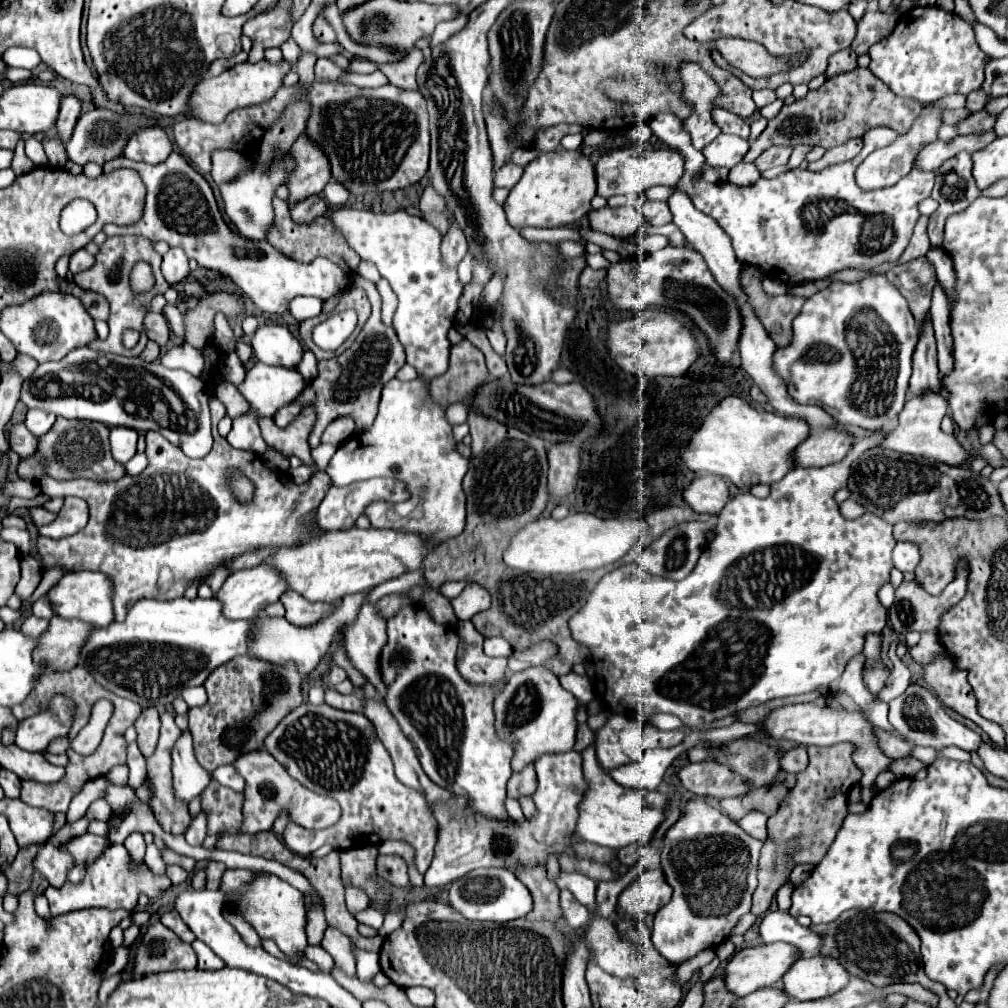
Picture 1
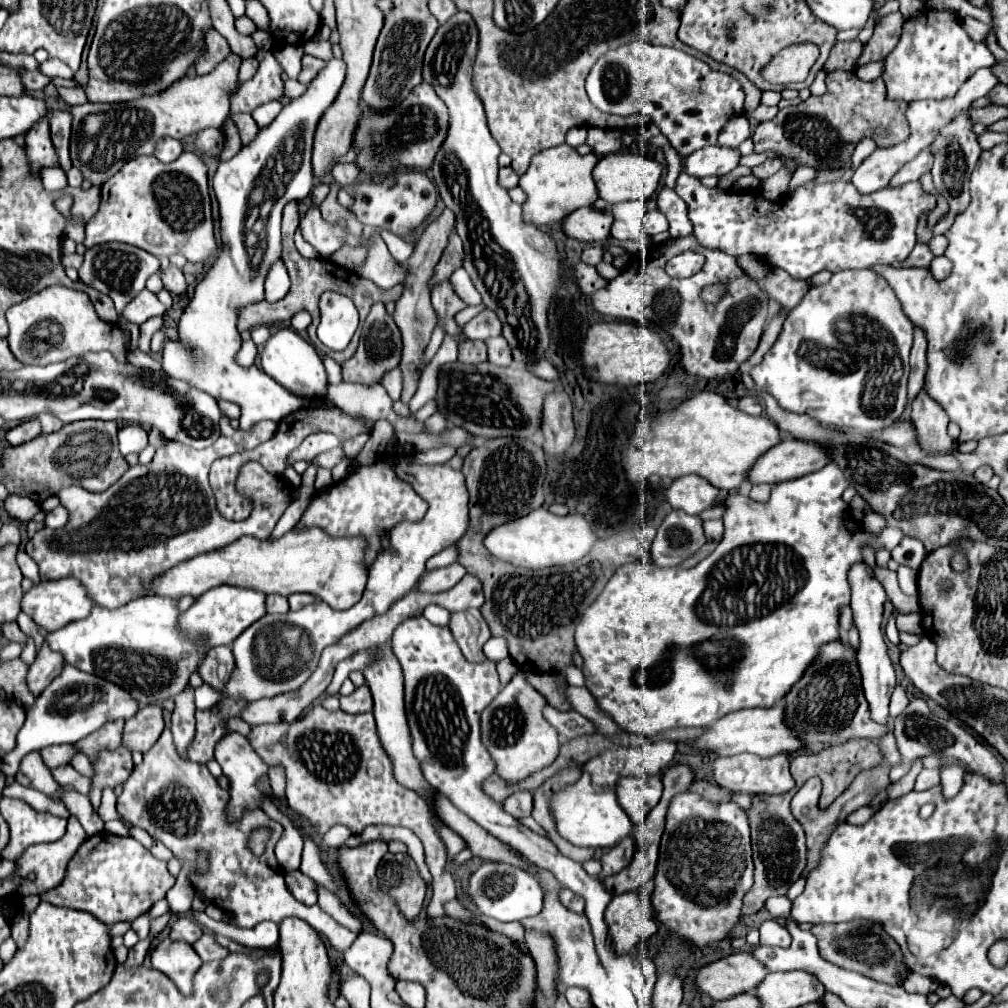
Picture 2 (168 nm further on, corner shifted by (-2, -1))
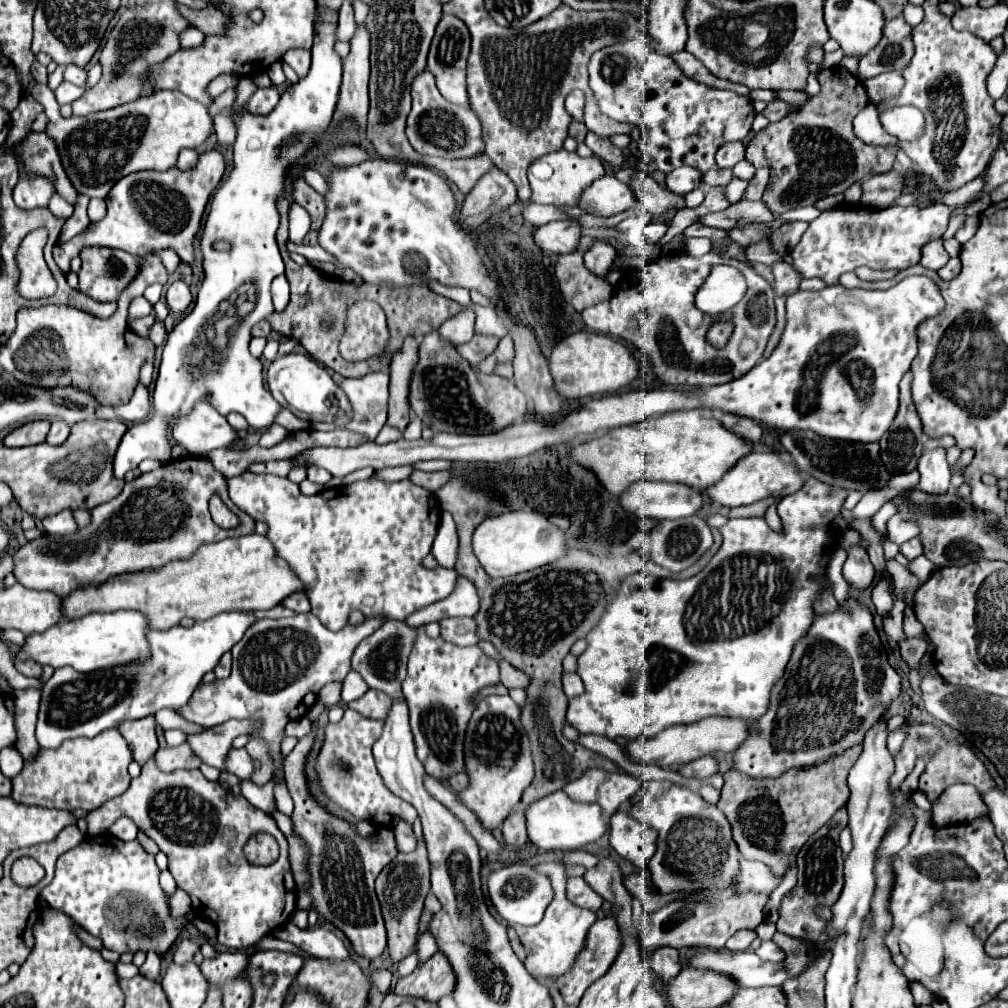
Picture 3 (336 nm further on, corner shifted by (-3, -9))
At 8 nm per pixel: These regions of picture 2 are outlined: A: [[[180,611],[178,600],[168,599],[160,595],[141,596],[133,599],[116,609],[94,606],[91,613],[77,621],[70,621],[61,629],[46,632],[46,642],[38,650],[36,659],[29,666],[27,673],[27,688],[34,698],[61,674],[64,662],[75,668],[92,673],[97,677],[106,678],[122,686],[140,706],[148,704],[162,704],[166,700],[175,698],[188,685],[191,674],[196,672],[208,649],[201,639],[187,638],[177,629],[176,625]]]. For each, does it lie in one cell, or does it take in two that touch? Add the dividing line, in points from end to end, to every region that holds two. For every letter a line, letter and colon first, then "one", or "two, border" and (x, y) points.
A: two, border (46, 642), (52, 650), (62, 656), (64, 661)

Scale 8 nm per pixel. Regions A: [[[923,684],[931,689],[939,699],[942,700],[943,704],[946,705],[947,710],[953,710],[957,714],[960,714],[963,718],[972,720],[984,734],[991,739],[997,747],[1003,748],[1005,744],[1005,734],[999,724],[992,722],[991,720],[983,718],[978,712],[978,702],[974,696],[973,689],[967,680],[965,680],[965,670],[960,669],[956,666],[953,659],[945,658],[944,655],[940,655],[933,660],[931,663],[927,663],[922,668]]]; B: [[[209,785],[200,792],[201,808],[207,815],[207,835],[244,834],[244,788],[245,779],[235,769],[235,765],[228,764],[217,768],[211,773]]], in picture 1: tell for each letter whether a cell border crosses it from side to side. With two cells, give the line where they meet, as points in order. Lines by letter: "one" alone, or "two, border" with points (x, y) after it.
A: one
B: two, border (211, 777), (236, 791), (243, 791)

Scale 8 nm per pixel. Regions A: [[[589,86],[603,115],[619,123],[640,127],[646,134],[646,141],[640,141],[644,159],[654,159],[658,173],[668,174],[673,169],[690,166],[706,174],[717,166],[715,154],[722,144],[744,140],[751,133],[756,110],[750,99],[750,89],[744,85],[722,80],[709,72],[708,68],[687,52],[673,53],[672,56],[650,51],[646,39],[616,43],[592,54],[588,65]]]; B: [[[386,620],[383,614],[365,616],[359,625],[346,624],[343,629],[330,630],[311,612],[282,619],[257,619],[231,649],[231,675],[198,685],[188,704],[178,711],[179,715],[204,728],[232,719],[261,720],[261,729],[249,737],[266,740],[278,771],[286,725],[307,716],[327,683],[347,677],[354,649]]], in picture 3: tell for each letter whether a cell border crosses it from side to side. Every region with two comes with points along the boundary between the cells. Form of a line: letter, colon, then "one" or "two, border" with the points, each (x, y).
A: two, border (671, 56), (684, 73), (697, 80), (715, 88), (728, 88), (747, 96)
B: one

